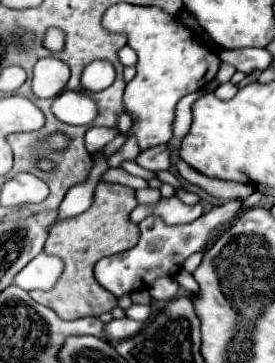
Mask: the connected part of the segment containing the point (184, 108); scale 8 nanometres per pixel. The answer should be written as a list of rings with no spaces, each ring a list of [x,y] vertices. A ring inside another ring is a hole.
[[[210,89],[190,93],[190,95],[186,95],[186,97],[182,97],[178,101],[178,105],[176,105],[176,121],[174,121],[174,137],[176,139],[182,139],[188,133],[190,123],[192,123],[192,105],[194,105],[196,99],[200,99],[206,93],[210,93]]]

